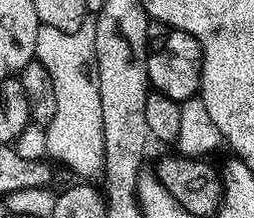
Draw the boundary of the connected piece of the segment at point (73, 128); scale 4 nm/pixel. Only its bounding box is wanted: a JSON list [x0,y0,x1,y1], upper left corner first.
[34,20,104,179]

